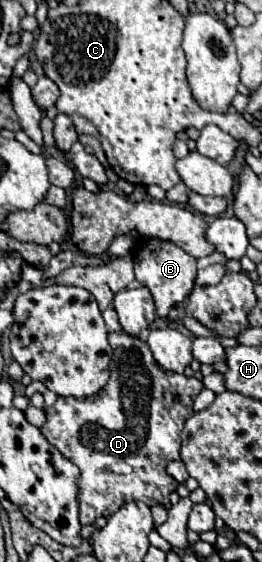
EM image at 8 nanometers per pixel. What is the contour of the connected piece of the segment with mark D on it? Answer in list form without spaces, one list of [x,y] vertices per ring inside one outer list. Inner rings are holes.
[[[111,332],[107,336],[111,346],[111,362],[109,362],[109,382],[89,398],[73,398],[73,396],[59,396],[53,406],[45,408],[47,422],[41,428],[41,434],[47,438],[51,446],[55,446],[67,460],[71,460],[79,468],[77,478],[77,502],[79,502],[79,522],[81,526],[93,524],[99,516],[109,518],[115,514],[121,504],[131,500],[141,500],[147,506],[161,504],[167,510],[171,508],[169,494],[177,490],[177,480],[171,478],[165,468],[171,460],[179,458],[181,448],[181,430],[185,420],[193,414],[193,400],[203,390],[203,384],[195,378],[187,378],[183,374],[165,372],[155,364],[147,342],[127,332]],[[173,394],[179,396],[179,402],[173,400]]]

